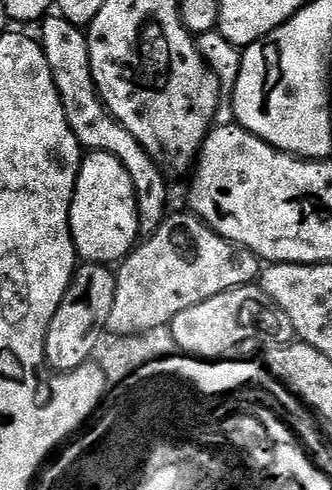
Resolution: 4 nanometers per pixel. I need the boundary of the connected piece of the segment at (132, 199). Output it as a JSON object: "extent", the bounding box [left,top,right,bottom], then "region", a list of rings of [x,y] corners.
{"extent":[70,151,140,266],"region":[[[91,151],[83,159],[70,207],[70,229],[79,257],[83,261],[91,260],[91,265],[114,266],[134,251],[140,240],[138,194],[120,158],[107,152]]]}

